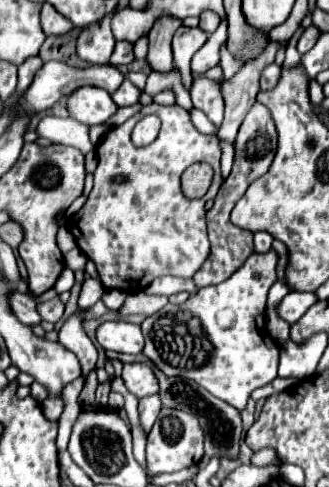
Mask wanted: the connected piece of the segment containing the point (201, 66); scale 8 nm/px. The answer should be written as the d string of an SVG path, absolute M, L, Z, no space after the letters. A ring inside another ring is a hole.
M227 19L221 21L221 25L209 37L209 41L193 55L193 59L191 59L191 73L195 77L203 75L207 69L219 65L219 49L221 49L221 43L225 43L225 41L227 41Z

